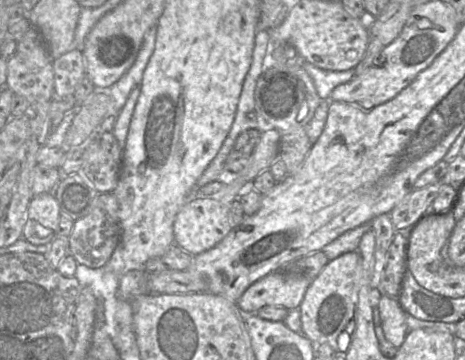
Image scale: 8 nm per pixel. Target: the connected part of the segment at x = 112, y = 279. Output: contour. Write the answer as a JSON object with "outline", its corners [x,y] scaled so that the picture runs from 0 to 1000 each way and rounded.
{"outline":[[[168,731],[159,769],[170,781],[176,800],[191,797],[198,803],[209,836],[222,850],[222,869],[224,869],[224,844],[239,844],[239,842],[252,839],[252,803],[256,797],[258,767],[254,761],[245,758],[237,747],[237,742],[230,739],[230,733],[215,744],[200,747],[181,733]]]}

